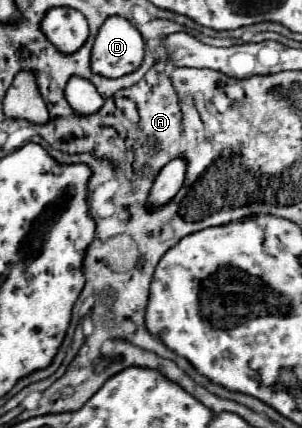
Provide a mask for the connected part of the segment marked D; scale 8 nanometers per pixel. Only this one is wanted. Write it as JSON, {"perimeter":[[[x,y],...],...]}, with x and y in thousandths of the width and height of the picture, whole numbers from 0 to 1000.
{"perimeter":[[[361,40],[315,91],[301,161],[341,180],[401,180],[440,171],[474,143],[480,96],[421,44]]]}

